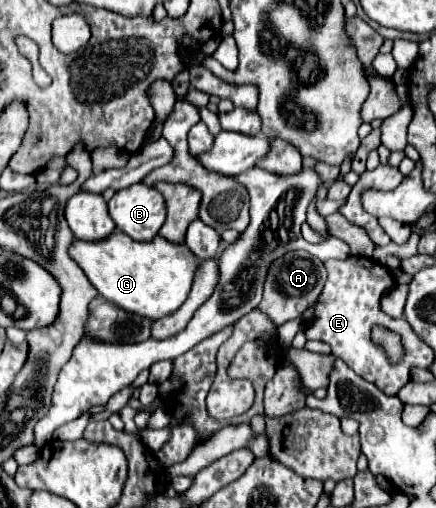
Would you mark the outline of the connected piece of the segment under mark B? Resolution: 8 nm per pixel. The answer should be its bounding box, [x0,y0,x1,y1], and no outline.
[109,182,165,242]

